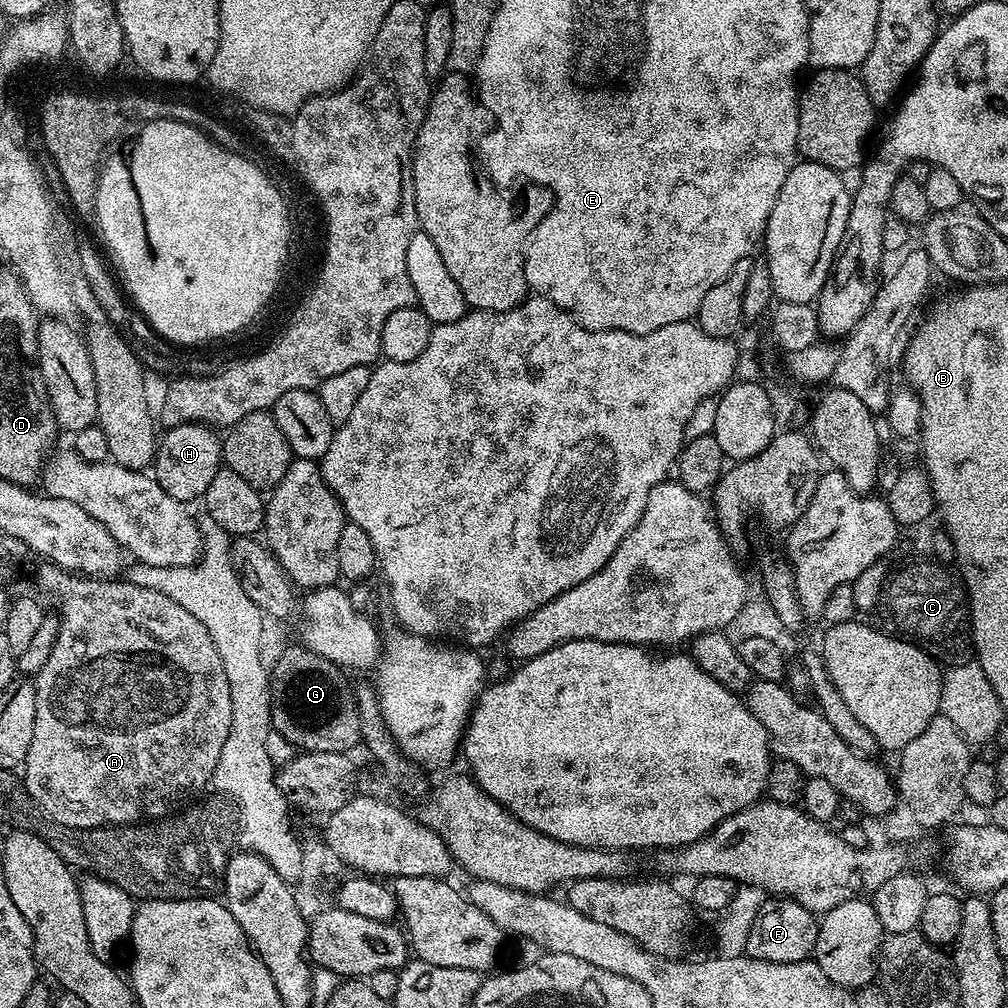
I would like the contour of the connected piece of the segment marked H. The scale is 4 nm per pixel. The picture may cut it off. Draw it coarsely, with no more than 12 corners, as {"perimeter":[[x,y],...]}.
{"perimeter":[[209,425],[163,433],[154,477],[170,497],[199,501],[222,466]]}

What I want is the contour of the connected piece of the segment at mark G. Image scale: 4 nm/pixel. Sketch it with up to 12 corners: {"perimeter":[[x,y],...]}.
{"perimeter":[[296,642],[270,664],[272,728],[300,752],[361,743],[345,669]]}

